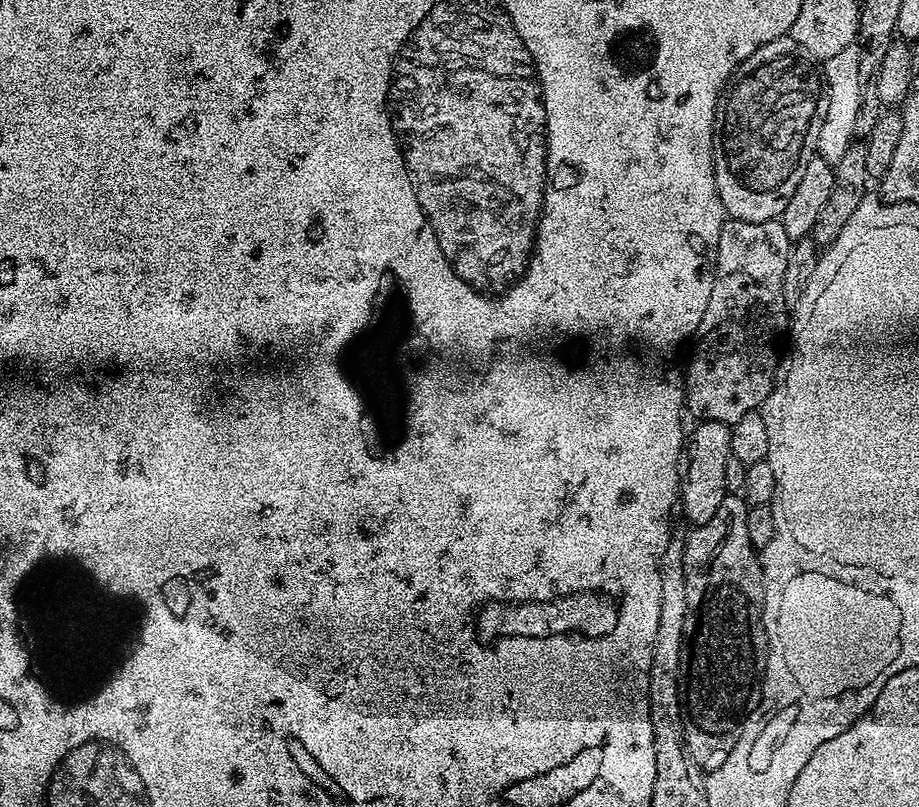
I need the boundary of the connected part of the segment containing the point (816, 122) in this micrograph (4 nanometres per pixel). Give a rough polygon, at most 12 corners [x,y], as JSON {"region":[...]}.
{"region":[[789,35],[738,65],[712,165],[731,219],[766,222],[817,155],[825,82]]}

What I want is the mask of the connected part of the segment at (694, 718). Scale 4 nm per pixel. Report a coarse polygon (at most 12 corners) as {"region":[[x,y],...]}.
{"region":[[726,494],[684,549],[684,747],[710,773],[760,703],[764,575]]}

